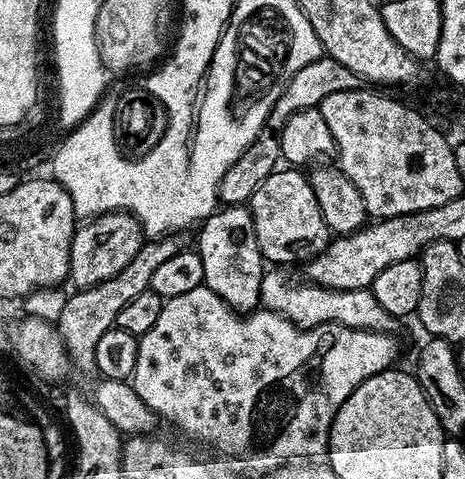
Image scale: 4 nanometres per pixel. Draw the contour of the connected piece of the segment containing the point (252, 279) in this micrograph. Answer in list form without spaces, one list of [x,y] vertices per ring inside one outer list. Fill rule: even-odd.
[[[244,204],[217,208],[199,223],[199,230],[198,253],[204,265],[204,285],[222,296],[237,312],[257,309],[262,275],[260,265],[265,265],[266,260],[260,255],[251,209]],[[228,274],[232,275],[228,278]]]

